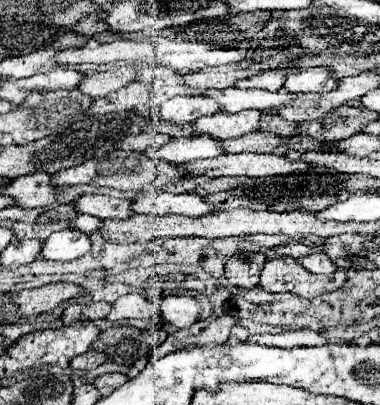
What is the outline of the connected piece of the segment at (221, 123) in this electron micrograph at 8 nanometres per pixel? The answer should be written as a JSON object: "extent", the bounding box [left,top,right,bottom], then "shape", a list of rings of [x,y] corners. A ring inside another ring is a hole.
{"extent":[191,109,261,139],"shape":[[[255,109],[241,111],[241,113],[205,115],[205,117],[199,117],[193,123],[191,137],[201,137],[201,135],[209,135],[213,139],[241,137],[245,133],[257,131],[259,129],[259,119],[261,119],[261,113],[255,111]]]}

